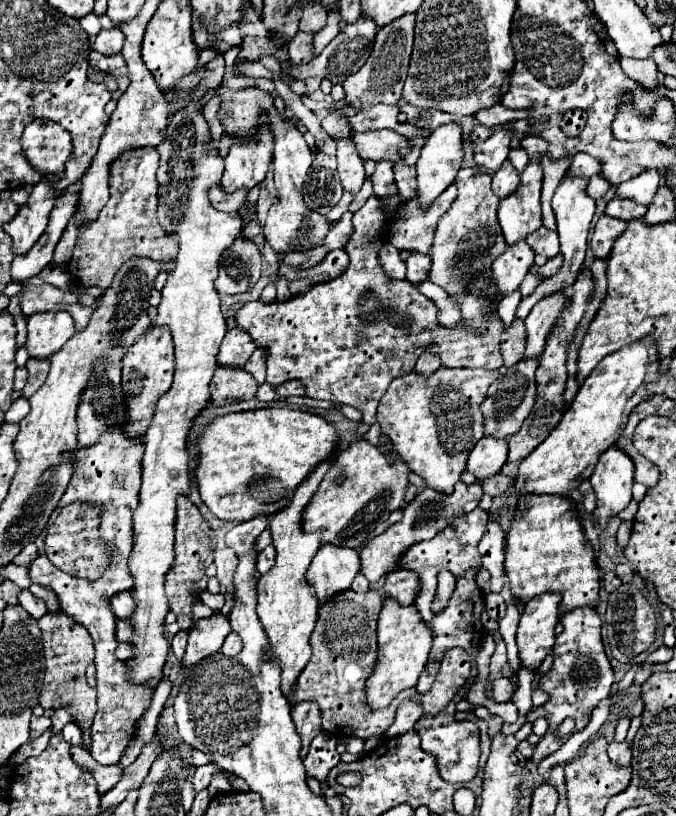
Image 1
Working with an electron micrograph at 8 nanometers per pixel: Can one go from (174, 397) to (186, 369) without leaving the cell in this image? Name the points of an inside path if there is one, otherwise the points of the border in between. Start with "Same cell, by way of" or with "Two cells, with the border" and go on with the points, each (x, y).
Same cell, by way of (187, 386)

